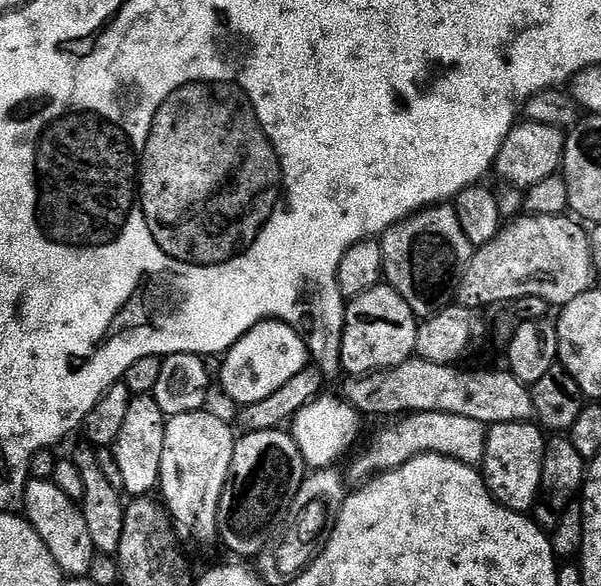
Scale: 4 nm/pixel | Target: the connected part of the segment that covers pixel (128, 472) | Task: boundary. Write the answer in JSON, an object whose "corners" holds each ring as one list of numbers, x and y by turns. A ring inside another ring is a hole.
{"corners":[[136,395,129,406,129,414,125,414,125,422,121,425,121,434,117,434,113,451,117,458,117,470,121,470,122,491,131,498,147,498,151,491,159,488,159,475,161,474,161,450,165,446,165,430,167,420,161,406,157,406,154,395]]}

